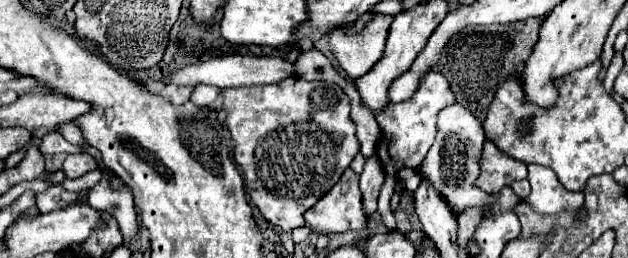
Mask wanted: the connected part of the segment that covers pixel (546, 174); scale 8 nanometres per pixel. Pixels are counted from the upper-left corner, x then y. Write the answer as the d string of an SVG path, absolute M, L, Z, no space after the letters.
M539 164L527 165L529 182L531 182L531 194L525 198L525 202L537 212L537 214L559 214L559 212L571 212L583 206L583 192L571 192L567 190L555 176L555 172L547 166Z

